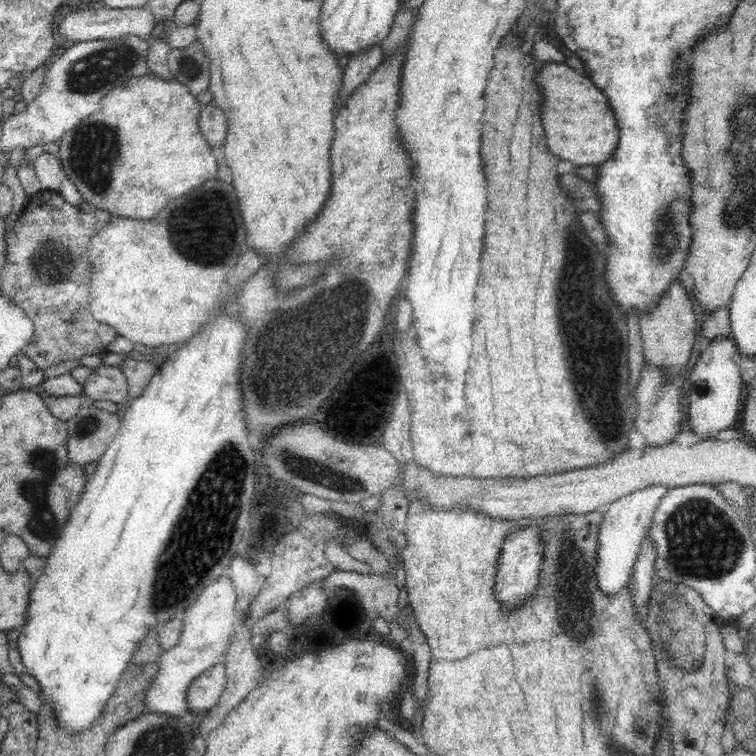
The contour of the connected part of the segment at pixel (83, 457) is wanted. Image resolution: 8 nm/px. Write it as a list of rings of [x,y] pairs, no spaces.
[[[81,408],[80,412],[67,423],[68,438],[65,440],[67,449],[67,460],[72,466],[83,468],[99,461],[104,452],[112,444],[116,433],[121,425],[121,417],[108,414],[98,408]]]

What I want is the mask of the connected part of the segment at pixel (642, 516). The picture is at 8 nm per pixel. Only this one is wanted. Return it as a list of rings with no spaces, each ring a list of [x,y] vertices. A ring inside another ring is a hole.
[[[649,486],[615,500],[604,510],[604,517],[596,538],[594,577],[596,577],[598,589],[606,597],[613,597],[629,583],[637,556],[643,546],[642,541],[646,530],[650,527],[660,498],[666,494],[666,490],[668,487]]]

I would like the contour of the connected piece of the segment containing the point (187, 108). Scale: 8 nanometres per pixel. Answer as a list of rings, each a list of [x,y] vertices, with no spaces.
[[[148,71],[108,92],[100,109],[83,118],[60,139],[56,157],[84,202],[114,217],[154,218],[172,198],[180,198],[206,180],[215,179],[216,160],[198,128],[200,113],[201,104],[188,87],[174,78],[160,79]]]

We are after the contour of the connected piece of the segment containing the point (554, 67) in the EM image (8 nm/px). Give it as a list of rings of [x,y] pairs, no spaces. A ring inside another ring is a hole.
[[[542,63],[534,81],[540,91],[540,120],[548,152],[560,160],[570,160],[576,167],[599,166],[608,160],[616,148],[618,127],[604,93],[564,63]]]

